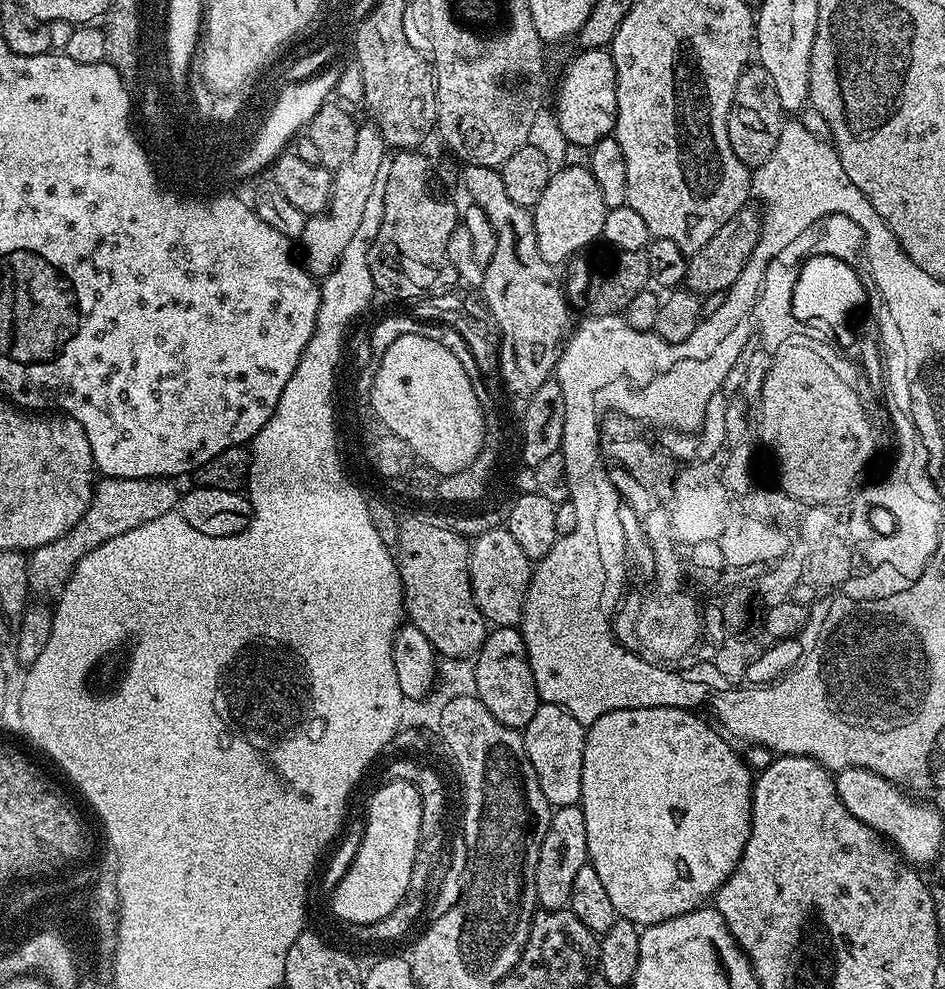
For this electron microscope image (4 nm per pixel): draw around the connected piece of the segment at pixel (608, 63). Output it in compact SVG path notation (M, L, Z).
M607 47L584 48L568 64L556 92L556 124L568 144L591 149L616 127L616 71Z

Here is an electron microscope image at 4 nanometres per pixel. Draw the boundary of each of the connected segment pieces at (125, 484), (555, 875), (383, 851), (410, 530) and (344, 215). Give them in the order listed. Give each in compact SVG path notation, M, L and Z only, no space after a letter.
M106 476L97 479L90 506L79 522L54 542L31 549L27 557L29 593L49 601L59 597L76 563L90 550L102 546L102 542L110 542L110 538L118 538L118 534L126 534L126 530L134 530L134 526L146 526L146 522L154 522L154 518L162 518L162 514L173 511L178 504L178 491L172 484L175 483L168 478Z
M574 804L555 809L550 818L550 830L546 830L546 838L542 838L542 850L538 850L538 866L534 874L537 905L546 912L568 908L570 890L574 890L574 877L587 863L589 858L584 809Z
M392 784L392 788L384 788L380 796L369 799L368 809L374 813L374 822L368 825L368 840L364 840L364 848L360 847L360 856L356 856L356 868L352 868L352 876L348 876L348 884L340 884L340 892L336 892L336 912L347 920L374 920L378 922L390 914L402 902L408 884L408 864L414 864L414 846L416 844L416 824L420 824L420 804L416 804L416 792L405 784Z
M412 520L404 526L401 545L396 550L407 619L430 638L441 657L452 660L467 661L475 657L490 631L488 621L474 602L468 573L469 547L469 541L452 529L441 530Z
M366 120L366 123L362 122L357 127L355 144L354 153L333 173L328 212L309 217L303 228L303 235L300 237L300 244L304 250L302 262L306 269L317 278L327 276L336 268L347 244L354 238L354 233L362 222L363 208L366 207L367 198L374 188L374 180L383 169L388 156L388 153L386 154L388 145L375 121Z

